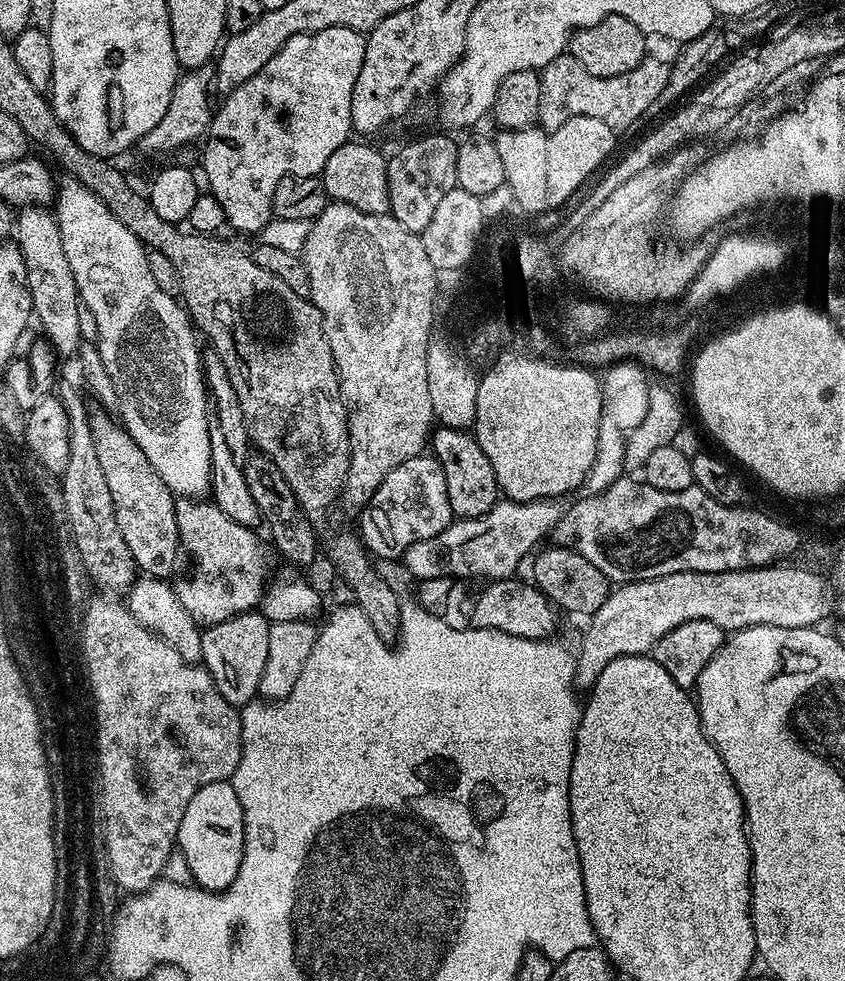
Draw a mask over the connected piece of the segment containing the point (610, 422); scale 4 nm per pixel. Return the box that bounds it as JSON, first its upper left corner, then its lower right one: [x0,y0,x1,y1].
[586,361,650,493]

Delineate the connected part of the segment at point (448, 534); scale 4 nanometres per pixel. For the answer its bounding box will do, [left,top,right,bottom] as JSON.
[402,498,562,581]

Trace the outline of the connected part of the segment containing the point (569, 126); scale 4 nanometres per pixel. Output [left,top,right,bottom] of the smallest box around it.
[546,116,614,205]

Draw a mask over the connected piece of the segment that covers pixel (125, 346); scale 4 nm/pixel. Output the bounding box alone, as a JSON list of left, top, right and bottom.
[54,178,213,497]

